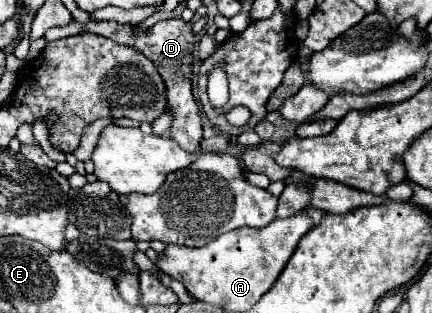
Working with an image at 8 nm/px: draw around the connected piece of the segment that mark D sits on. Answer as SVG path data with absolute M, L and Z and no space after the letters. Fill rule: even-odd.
M167 19L167 21L159 21L155 23L151 29L141 29L137 31L133 25L119 25L115 21L89 21L87 25L79 25L77 21L71 21L71 25L67 27L53 27L53 29L47 29L45 31L45 41L57 41L61 37L69 37L69 35L77 35L77 33L83 33L83 31L89 31L89 33L95 33L95 35L103 35L103 37L109 37L113 39L115 43L125 43L125 45L131 45L139 51L145 53L145 57L149 57L163 81L165 81L165 87L167 87L167 99L169 99L169 111L175 113L175 121L171 125L171 137L189 153L201 153L201 139L203 139L203 133L201 133L201 115L199 115L199 107L191 95L191 63L193 63L193 47L195 47L195 35L191 31L191 23L185 23L183 19Z

